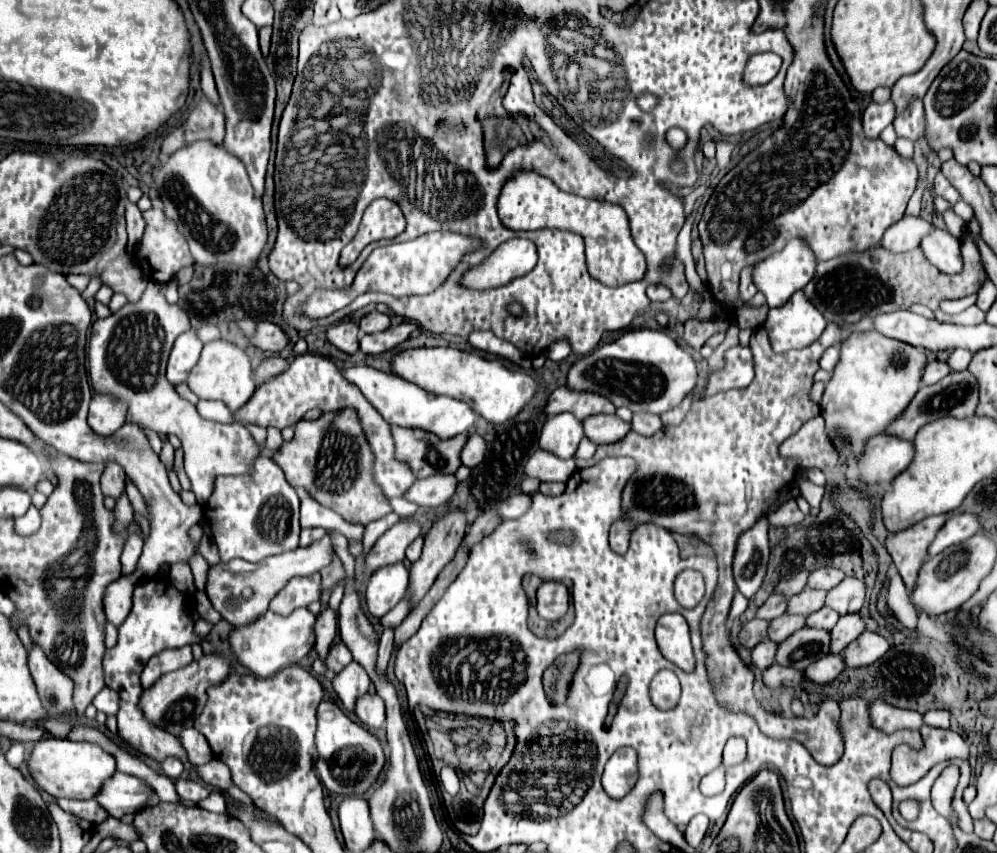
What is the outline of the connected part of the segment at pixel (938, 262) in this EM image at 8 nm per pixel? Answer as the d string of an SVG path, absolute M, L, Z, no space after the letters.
M932 231L928 237L922 239L924 255L932 265L936 265L946 275L958 275L964 269L962 253L960 253L960 241L952 239L948 231Z

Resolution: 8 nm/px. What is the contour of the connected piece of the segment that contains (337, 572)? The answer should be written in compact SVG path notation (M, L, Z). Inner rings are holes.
M336 557L336 559L332 561L332 567L328 567L328 571L322 571L324 591L326 591L326 589L332 589L332 587L334 587L334 585L338 585L340 581L344 581L344 569L342 569L340 559Z

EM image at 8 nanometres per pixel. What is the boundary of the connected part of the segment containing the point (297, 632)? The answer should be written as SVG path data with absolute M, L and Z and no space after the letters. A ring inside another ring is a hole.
M296 609L292 615L276 615L268 611L260 623L252 623L252 627L238 627L230 633L230 645L234 655L240 659L244 667L248 667L258 677L270 677L282 671L288 665L304 659L314 647L314 621L316 617L308 609Z

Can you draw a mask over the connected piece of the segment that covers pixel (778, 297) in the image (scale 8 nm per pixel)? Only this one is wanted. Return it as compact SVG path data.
M794 237L792 241L788 241L788 245L784 249L776 251L770 257L766 257L764 261L760 261L754 267L752 279L754 279L754 285L758 287L758 291L764 293L768 307L782 307L798 289L806 287L814 279L816 265L818 265L818 261L816 261L814 251L810 249L808 241L802 237Z

